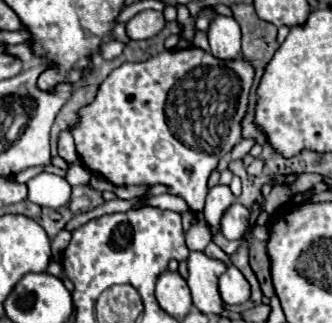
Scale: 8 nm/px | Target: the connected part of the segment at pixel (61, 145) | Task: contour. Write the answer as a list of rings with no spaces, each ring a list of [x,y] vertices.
[[[68,131],[60,133],[60,141],[58,141],[58,153],[60,157],[64,157],[70,165],[74,165],[74,161],[78,159],[78,153],[76,153],[76,145],[74,145],[74,139]]]

